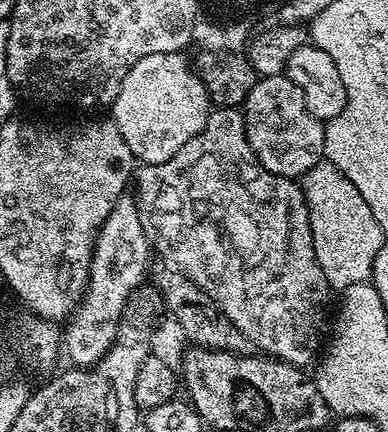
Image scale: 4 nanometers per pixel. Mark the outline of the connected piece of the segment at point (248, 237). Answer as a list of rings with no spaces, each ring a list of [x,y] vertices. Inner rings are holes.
[[[215,108],[207,117],[206,126],[191,141],[184,143],[184,147],[180,147],[180,151],[176,151],[176,155],[172,155],[172,159],[155,165],[142,165],[136,173],[136,185],[137,181],[136,200],[142,215],[142,226],[155,254],[157,256],[159,254],[161,256],[159,258],[165,264],[180,270],[186,278],[212,298],[225,317],[238,330],[249,336],[250,341],[259,352],[282,360],[288,365],[304,367],[308,362],[311,364],[320,347],[318,337],[326,315],[326,299],[330,295],[330,288],[315,258],[309,227],[309,209],[297,180],[272,175],[256,159],[246,138],[246,123],[243,114],[238,109]]]

